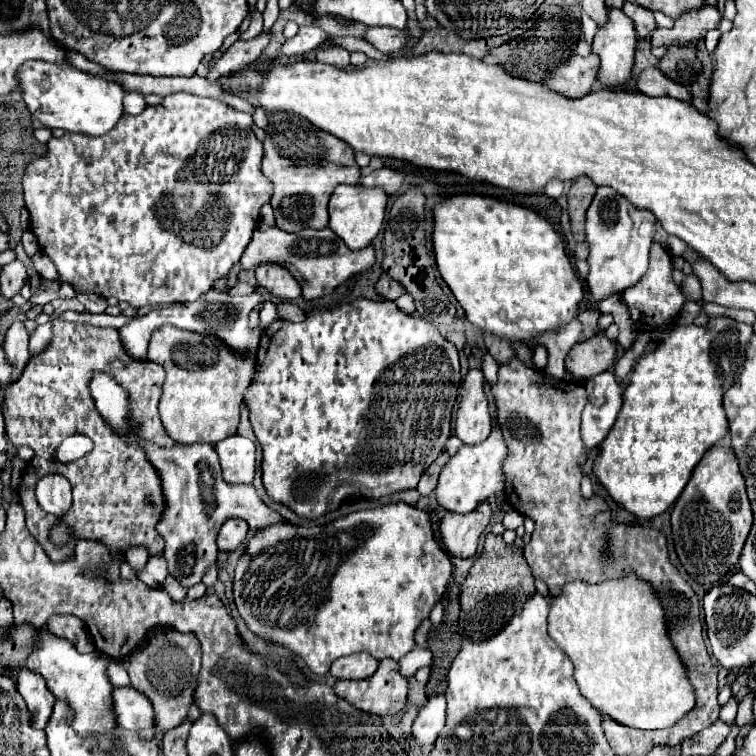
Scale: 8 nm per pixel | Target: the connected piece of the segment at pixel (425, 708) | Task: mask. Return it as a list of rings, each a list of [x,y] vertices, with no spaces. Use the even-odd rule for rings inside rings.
[[[443,694],[431,696],[417,712],[417,718],[413,720],[411,740],[419,746],[431,746],[435,744],[439,732],[445,726],[445,710],[447,702]]]

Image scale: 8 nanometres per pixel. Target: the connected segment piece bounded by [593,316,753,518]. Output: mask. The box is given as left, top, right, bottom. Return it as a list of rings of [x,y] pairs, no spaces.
[[[729,316],[709,318],[705,326],[677,326],[657,346],[657,350],[639,358],[631,382],[623,394],[621,412],[601,444],[601,452],[593,464],[593,472],[605,486],[609,496],[637,518],[655,518],[665,512],[683,492],[693,468],[703,454],[727,434],[727,418],[721,406],[725,390],[737,376],[739,364],[745,360],[745,344],[753,336],[753,326],[737,322]]]

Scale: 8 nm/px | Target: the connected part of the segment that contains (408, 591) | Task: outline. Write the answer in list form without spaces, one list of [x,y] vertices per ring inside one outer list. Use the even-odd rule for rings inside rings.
[[[389,502],[389,504],[383,504],[383,506],[373,508],[373,510],[359,510],[359,512],[341,516],[335,522],[331,522],[329,528],[327,526],[303,528],[303,526],[291,526],[291,524],[275,524],[263,532],[257,532],[249,540],[247,550],[235,568],[233,596],[235,596],[237,610],[239,610],[241,618],[247,622],[247,626],[251,628],[251,632],[293,650],[295,654],[299,654],[305,660],[305,664],[315,674],[325,674],[329,670],[331,662],[339,656],[349,656],[355,652],[369,652],[377,660],[381,660],[381,658],[399,660],[407,652],[411,652],[415,648],[415,638],[413,638],[415,630],[419,628],[419,624],[425,618],[429,618],[431,608],[435,608],[443,600],[443,596],[447,592],[447,584],[451,582],[451,578],[453,578],[453,564],[451,564],[449,554],[435,540],[435,532],[431,526],[431,514],[427,510],[411,506],[407,502]]]

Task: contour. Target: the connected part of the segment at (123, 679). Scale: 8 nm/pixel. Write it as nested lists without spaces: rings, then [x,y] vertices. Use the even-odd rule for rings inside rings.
[[[111,660],[109,662],[109,680],[113,682],[113,686],[129,686],[129,676],[127,676],[127,672],[125,672],[125,666],[121,664],[121,662],[115,662],[115,660]]]

